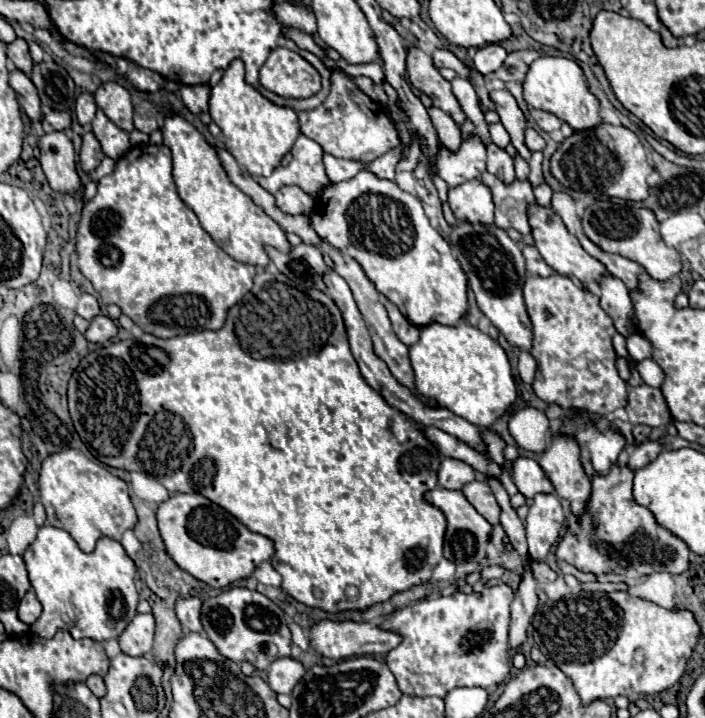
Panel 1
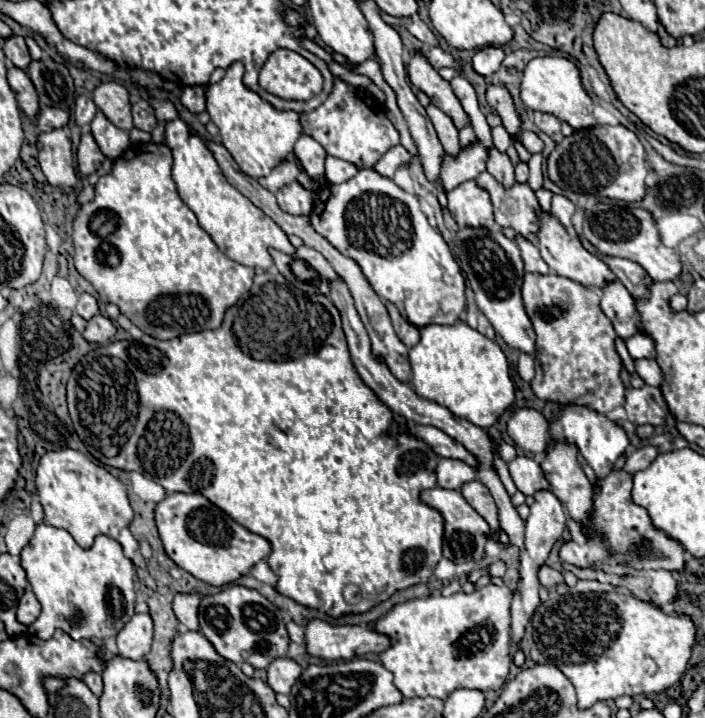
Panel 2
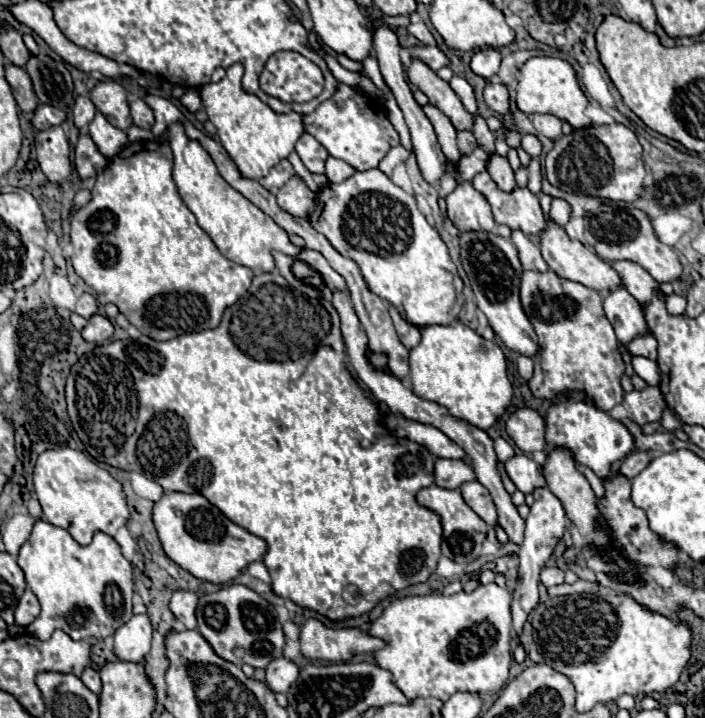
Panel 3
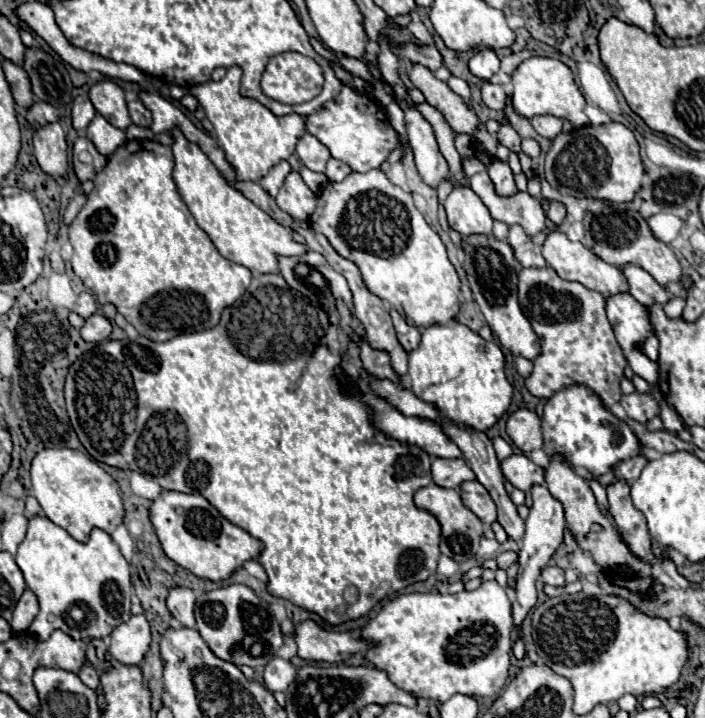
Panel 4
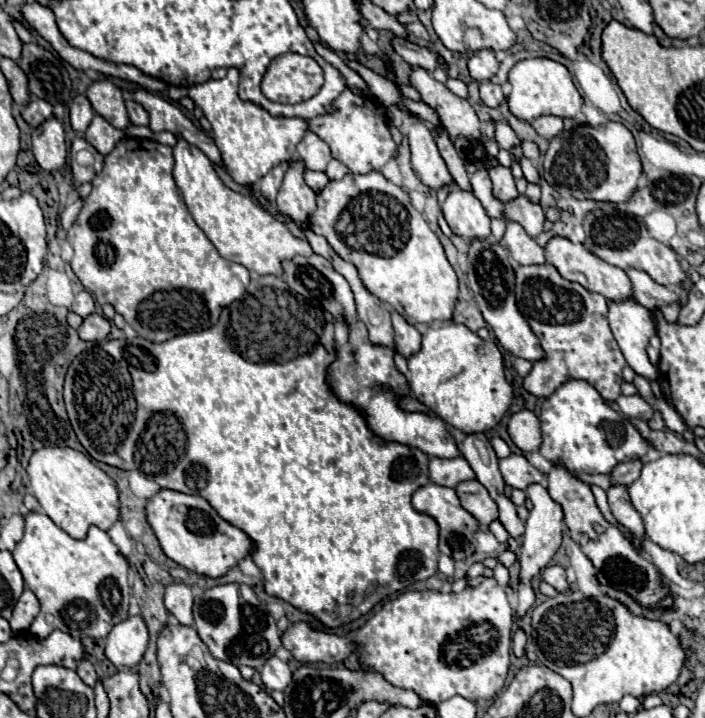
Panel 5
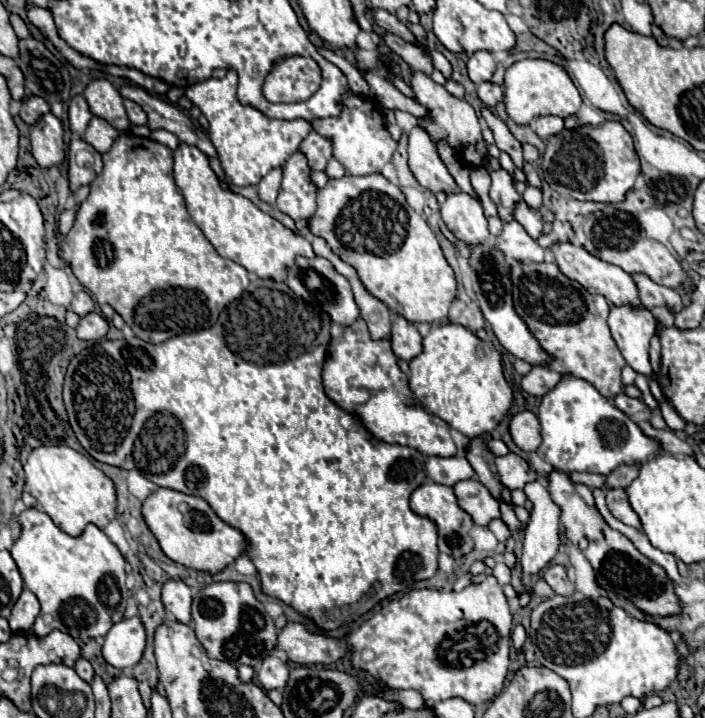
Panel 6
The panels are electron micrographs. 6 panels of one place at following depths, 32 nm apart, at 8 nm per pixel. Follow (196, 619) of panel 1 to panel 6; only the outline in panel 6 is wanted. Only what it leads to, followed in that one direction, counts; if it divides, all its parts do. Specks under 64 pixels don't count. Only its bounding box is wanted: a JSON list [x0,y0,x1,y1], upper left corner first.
[162,580,192,624]

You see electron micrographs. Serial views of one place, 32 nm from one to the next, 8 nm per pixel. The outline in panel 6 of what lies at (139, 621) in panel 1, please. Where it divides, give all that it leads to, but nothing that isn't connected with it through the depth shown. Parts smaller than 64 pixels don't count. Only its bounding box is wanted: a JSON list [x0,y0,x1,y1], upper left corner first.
[102,616,146,670]

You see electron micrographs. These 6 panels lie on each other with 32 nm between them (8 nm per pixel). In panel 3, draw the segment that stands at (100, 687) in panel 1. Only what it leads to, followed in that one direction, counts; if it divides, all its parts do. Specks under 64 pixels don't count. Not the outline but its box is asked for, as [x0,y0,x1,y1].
[80,668,100,694]

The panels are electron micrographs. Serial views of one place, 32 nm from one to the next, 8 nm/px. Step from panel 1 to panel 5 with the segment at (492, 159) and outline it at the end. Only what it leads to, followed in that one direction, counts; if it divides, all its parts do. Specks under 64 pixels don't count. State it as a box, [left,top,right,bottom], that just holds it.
[490,166,520,202]

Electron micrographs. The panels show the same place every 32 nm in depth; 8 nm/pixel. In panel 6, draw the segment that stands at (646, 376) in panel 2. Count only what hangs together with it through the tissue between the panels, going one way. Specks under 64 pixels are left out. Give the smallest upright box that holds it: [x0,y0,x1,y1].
[608,306,656,376]

